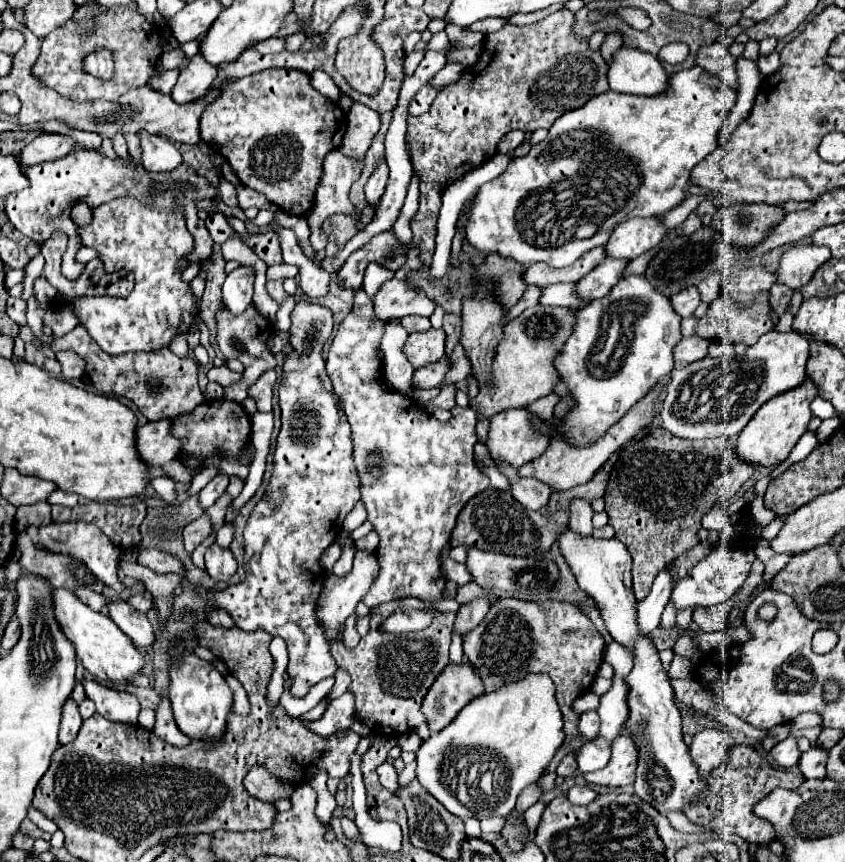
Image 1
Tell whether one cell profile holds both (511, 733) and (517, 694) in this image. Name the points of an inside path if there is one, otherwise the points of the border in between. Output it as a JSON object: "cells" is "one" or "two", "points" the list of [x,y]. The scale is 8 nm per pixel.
{"cells":"one","points":[[514,714]]}

